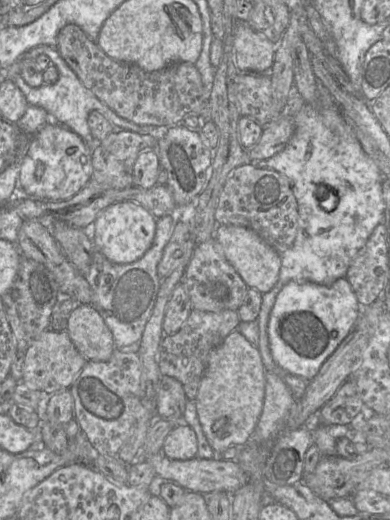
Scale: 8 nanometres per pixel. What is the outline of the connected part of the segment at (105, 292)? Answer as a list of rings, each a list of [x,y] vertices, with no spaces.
[[[171,215],[157,218],[154,240],[151,247],[137,261],[129,264],[110,262],[100,251],[94,248],[92,263],[83,275],[92,291],[91,305],[103,318],[111,331],[115,347],[123,352],[136,352],[145,325],[152,313],[161,280],[157,274],[163,250],[170,240],[175,222]]]

